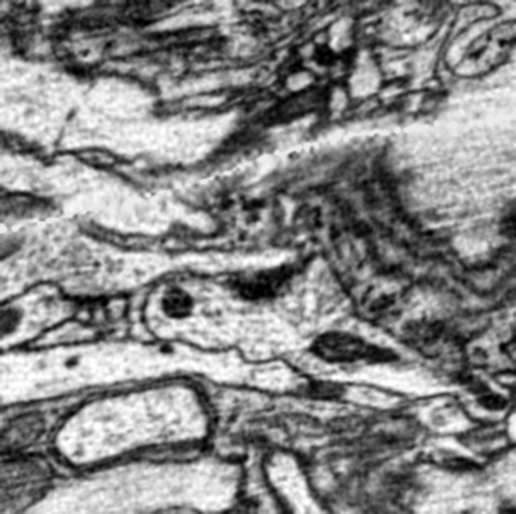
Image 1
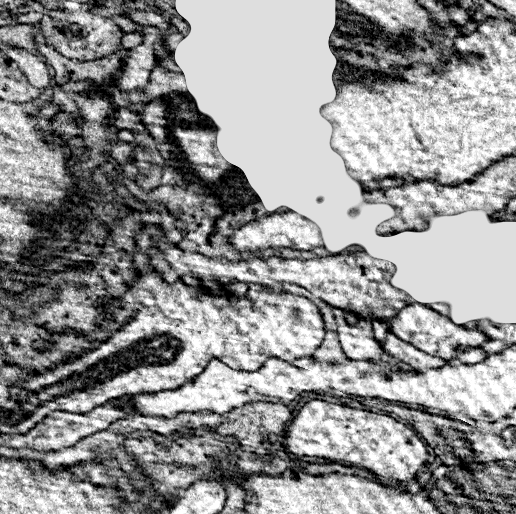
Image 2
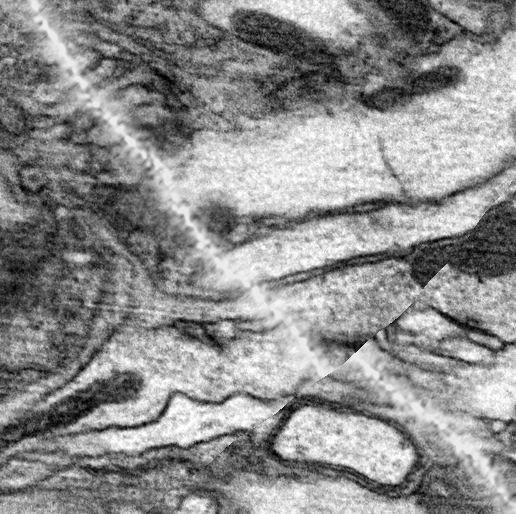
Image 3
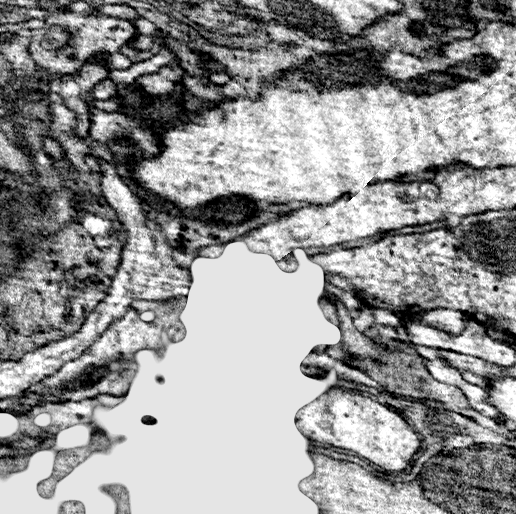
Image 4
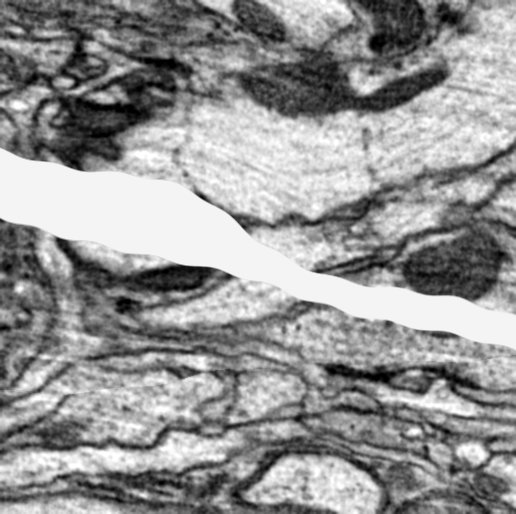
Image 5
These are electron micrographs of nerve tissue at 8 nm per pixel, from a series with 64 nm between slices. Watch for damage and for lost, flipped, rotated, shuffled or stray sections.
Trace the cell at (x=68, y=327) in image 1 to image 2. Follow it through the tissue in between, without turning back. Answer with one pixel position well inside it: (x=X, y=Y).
(x=408, y=354)

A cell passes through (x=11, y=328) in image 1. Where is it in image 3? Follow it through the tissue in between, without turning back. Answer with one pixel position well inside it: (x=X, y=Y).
(x=431, y=329)

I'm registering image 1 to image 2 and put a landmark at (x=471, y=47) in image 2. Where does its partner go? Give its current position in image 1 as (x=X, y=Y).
(x=7, y=26)

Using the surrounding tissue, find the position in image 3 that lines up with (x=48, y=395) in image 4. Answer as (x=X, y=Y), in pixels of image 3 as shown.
(x=32, y=430)

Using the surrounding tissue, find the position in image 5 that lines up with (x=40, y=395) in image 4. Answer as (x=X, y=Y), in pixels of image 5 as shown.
(x=22, y=443)

